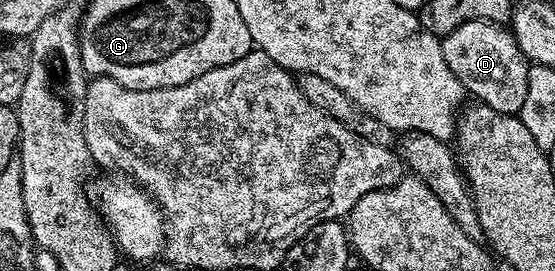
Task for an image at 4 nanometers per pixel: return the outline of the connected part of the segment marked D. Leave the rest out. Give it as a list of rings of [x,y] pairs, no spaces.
[[[489,20],[462,22],[462,26],[441,39],[440,45],[446,66],[454,70],[469,97],[507,116],[520,113],[522,102],[526,102],[530,62],[505,25],[491,24]]]

